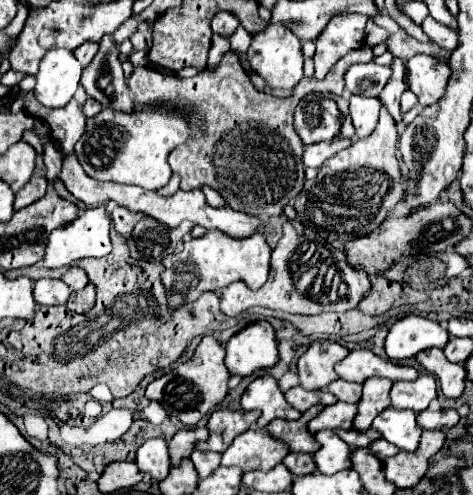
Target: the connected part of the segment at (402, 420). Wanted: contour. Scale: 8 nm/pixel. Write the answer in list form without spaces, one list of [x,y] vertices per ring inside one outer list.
[[[386,408],[384,412],[380,412],[374,418],[372,428],[378,430],[382,434],[382,438],[386,438],[388,442],[392,442],[398,448],[408,450],[408,452],[418,448],[418,440],[422,434],[422,428],[418,428],[418,424],[416,424],[414,412],[396,410],[396,408]]]

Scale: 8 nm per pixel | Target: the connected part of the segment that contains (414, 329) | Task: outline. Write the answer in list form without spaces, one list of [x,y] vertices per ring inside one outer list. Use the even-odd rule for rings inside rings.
[[[404,316],[394,322],[386,336],[386,354],[392,360],[414,358],[420,350],[426,348],[444,348],[450,334],[438,324],[424,316]]]

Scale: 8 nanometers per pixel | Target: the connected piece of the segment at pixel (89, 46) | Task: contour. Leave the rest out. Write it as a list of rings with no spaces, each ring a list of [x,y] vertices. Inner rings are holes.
[[[84,42],[82,46],[78,46],[78,48],[74,50],[74,54],[78,54],[80,62],[86,66],[86,64],[88,64],[88,62],[94,58],[96,48],[98,48],[98,44],[96,44],[96,42]]]

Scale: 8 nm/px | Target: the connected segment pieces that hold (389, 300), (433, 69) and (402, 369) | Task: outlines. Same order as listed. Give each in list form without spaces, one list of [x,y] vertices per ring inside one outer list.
[[[382,276],[372,280],[372,290],[360,300],[358,310],[364,314],[384,314],[392,306],[402,306],[402,304],[416,304],[416,302],[426,302],[428,294],[412,290],[408,284],[398,284],[390,282]]]
[[[416,54],[406,62],[406,70],[408,88],[418,96],[420,106],[430,106],[444,94],[450,70],[434,56]]]
[[[352,350],[344,360],[340,360],[334,366],[334,370],[342,380],[358,382],[358,384],[362,384],[366,378],[372,378],[372,376],[388,378],[392,382],[418,378],[418,372],[412,366],[384,360],[370,350]]]

